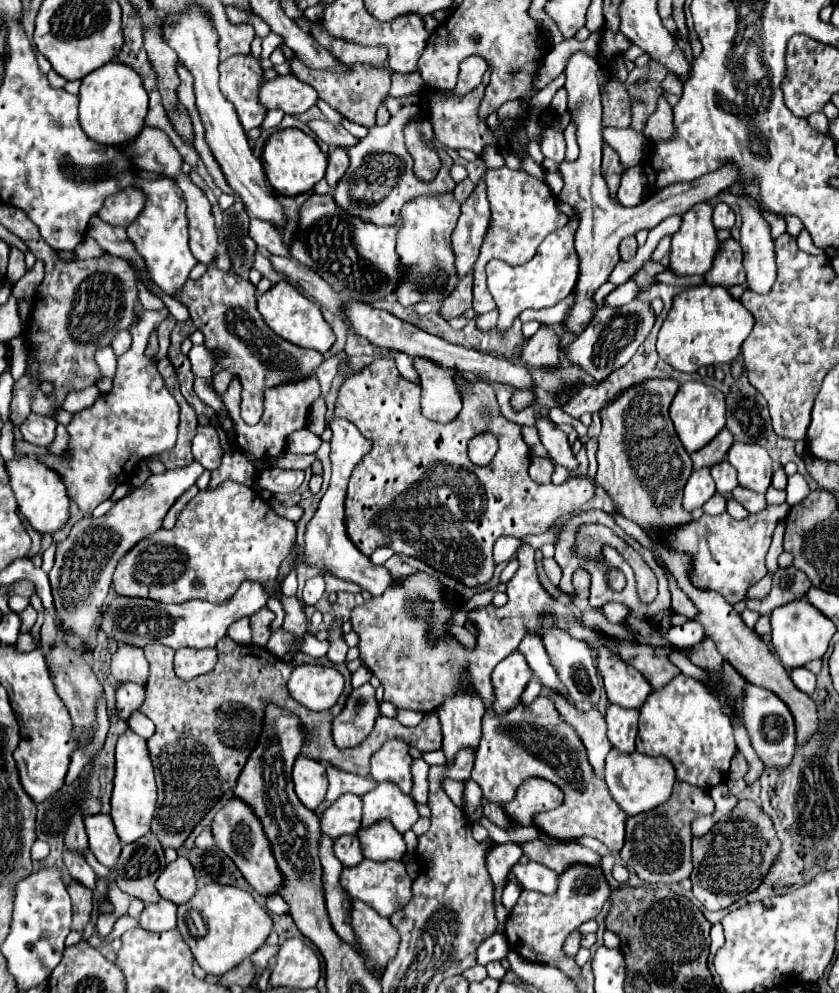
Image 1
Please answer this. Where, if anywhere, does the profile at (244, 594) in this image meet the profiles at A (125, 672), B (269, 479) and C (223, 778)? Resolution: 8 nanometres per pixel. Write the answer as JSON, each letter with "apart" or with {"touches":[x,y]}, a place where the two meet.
{"A":{"touches":[130,645]},"B":"apart","C":{"touches":[160,644]}}

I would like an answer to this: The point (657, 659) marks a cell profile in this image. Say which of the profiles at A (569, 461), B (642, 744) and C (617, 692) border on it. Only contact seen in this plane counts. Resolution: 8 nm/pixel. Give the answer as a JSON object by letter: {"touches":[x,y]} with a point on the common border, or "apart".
{"A":"apart","B":{"touches":[667,683]},"C":{"touches":[629,665]}}

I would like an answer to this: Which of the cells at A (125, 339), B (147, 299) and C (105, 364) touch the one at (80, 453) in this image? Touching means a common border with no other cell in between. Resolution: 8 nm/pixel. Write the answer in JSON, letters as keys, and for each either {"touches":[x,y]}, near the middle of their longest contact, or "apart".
{"A":{"touches":[129,346]},"B":{"touches":[152,309]},"C":{"touches":[115,368]}}

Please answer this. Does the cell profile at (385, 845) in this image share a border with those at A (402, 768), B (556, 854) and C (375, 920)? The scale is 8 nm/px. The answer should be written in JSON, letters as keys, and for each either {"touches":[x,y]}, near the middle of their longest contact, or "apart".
{"A":"apart","B":"apart","C":"apart"}

